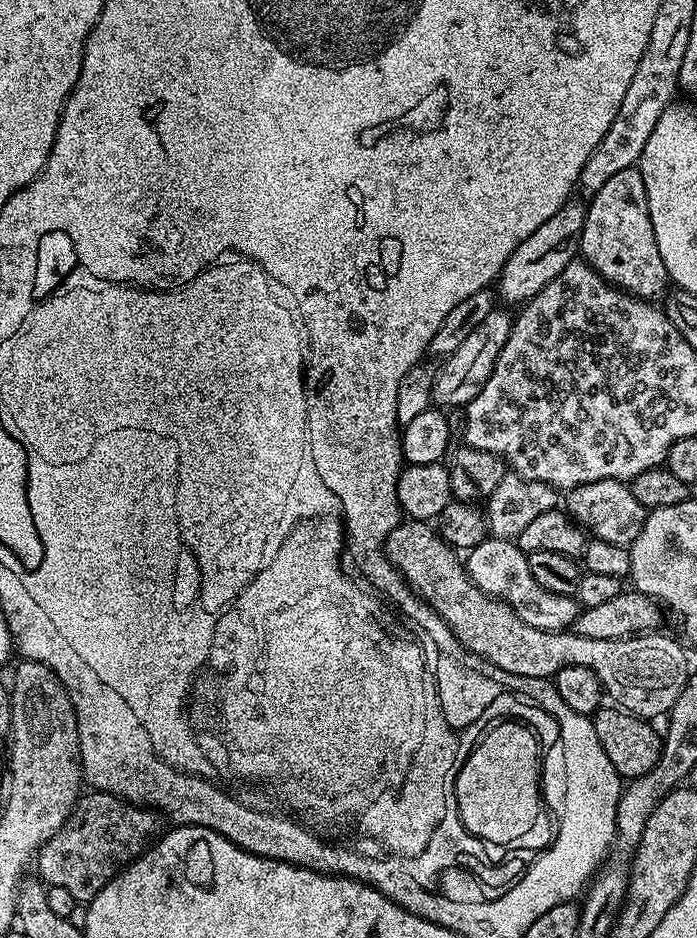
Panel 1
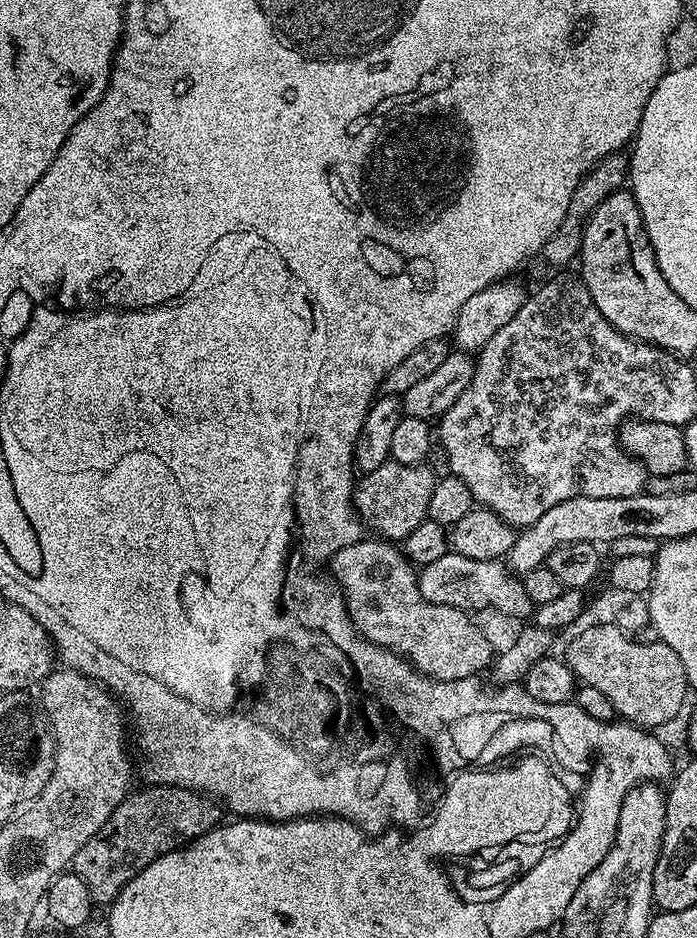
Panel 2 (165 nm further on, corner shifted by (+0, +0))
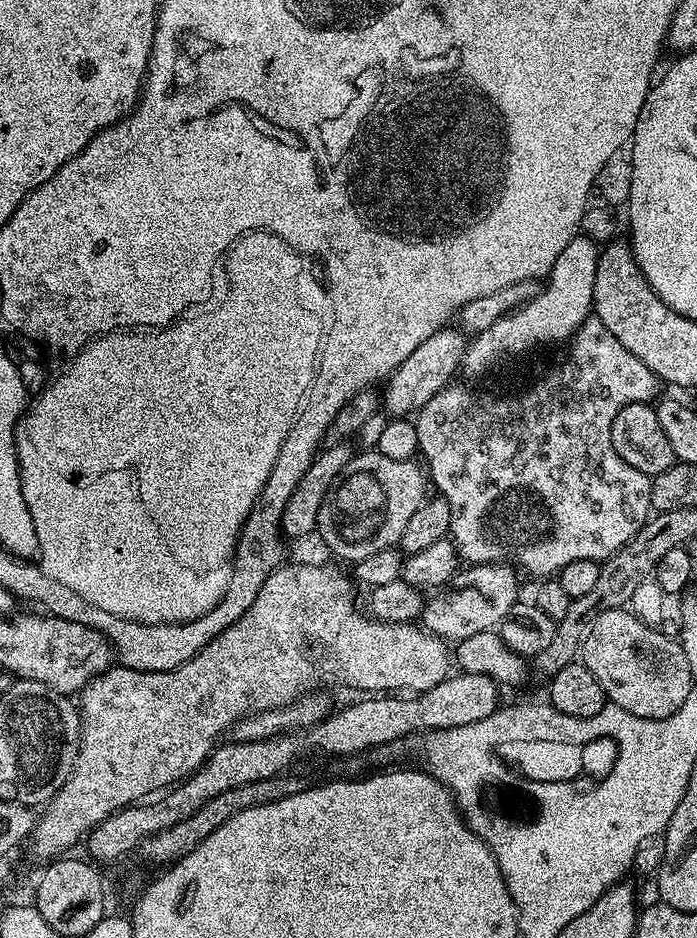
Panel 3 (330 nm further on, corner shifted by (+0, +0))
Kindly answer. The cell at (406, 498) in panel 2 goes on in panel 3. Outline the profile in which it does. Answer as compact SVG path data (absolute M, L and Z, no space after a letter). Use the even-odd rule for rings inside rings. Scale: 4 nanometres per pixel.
M360 450L353 455L330 486L316 515L316 532L334 555L357 562L399 545L402 530L426 499L426 476L416 463L415 459L386 458L386 454L375 450Z

